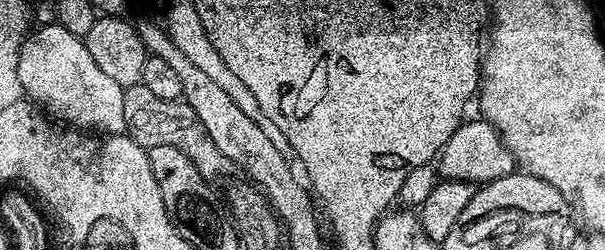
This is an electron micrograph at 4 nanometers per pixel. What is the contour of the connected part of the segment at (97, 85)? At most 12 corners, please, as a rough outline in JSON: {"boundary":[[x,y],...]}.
{"boundary":[[58,22],[27,34],[23,96],[102,137],[125,132],[123,87]]}

